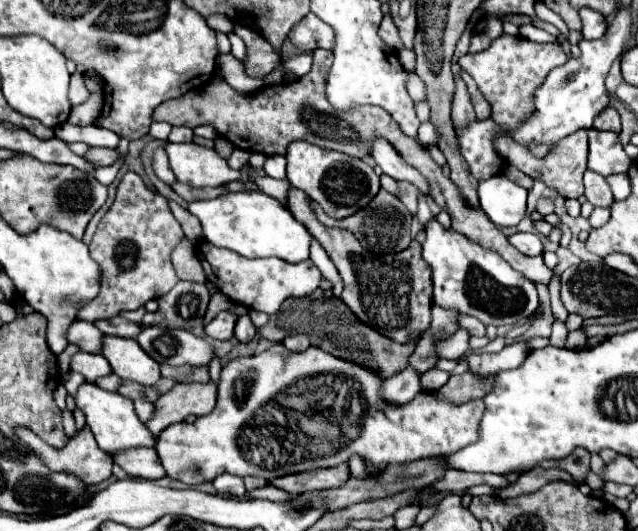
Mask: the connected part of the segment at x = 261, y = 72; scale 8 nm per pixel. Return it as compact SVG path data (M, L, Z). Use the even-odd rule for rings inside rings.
M236 24L234 32L244 40L246 48L248 48L248 58L244 60L248 76L264 78L268 72L272 72L280 64L281 56L270 44L264 42L264 38L258 32L254 32L242 24Z

